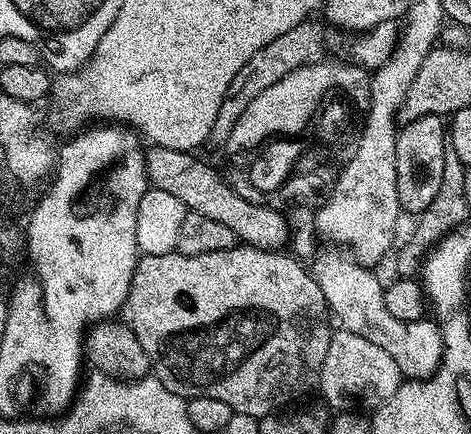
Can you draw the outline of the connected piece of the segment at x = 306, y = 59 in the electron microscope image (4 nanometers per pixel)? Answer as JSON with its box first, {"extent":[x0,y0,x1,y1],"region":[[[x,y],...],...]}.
{"extent":[208,19,325,145],"region":[[[308,19],[300,22],[293,29],[287,30],[280,37],[275,37],[263,48],[259,49],[239,73],[235,75],[231,85],[228,86],[227,93],[224,94],[224,100],[220,102],[219,112],[215,117],[215,123],[209,133],[208,142],[215,145],[225,145],[230,137],[231,130],[235,127],[235,122],[243,115],[244,109],[261,93],[264,89],[270,88],[275,82],[281,80],[287,73],[293,72],[299,67],[304,67],[309,63],[320,62],[324,58],[325,29],[315,20]]]}

